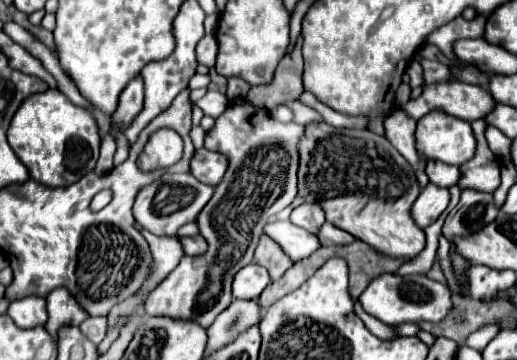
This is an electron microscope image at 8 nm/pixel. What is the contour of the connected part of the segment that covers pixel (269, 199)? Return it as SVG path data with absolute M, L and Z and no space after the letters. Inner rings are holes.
M247 100L231 102L225 112L215 120L215 126L205 134L205 148L225 154L229 158L229 168L223 180L215 186L213 198L199 212L195 220L199 234L207 240L209 248L203 256L185 256L179 266L147 296L145 310L149 316L171 316L171 318L191 318L203 328L209 328L213 320L231 302L231 278L247 264L251 264L253 252L259 244L265 224L269 218L283 208L287 208L297 196L297 168L299 168L299 138L303 136L303 126L289 122L281 124L269 116L267 110L249 104Z

